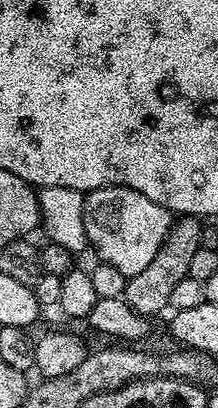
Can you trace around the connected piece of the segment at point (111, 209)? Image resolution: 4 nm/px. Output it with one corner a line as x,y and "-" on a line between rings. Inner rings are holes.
106,185
93,189
83,198
83,236
86,244
95,248
100,262
117,267
121,275
141,275
153,255
165,243
165,235
171,230
173,214
161,203
145,199
141,191
133,191
124,185

